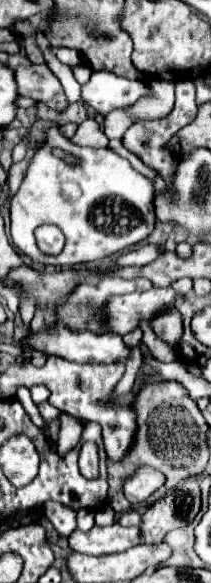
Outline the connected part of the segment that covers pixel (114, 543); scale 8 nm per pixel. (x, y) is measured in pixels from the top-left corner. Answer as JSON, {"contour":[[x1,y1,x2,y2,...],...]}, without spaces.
{"contour":[[117,522,105,528,93,526,89,532,75,530,69,536,71,550,81,552,81,554,91,554,91,556,125,552,139,542,141,542,139,528,125,528,125,526,119,526]]}

